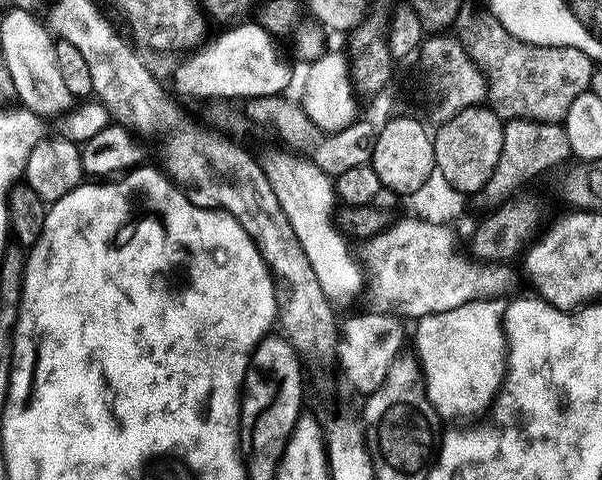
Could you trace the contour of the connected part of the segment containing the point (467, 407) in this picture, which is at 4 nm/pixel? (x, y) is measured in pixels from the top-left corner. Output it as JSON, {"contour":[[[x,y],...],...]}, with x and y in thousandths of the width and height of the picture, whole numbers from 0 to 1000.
{"contour":[[[794,621],[759,642],[691,665],[693,746],[699,752],[696,779],[701,790],[706,785],[706,821],[719,844],[721,865],[734,863],[739,871],[779,871],[784,863],[804,865],[817,848],[826,815],[839,792],[842,769],[842,715],[836,677],[839,642],[837,627]]]}

